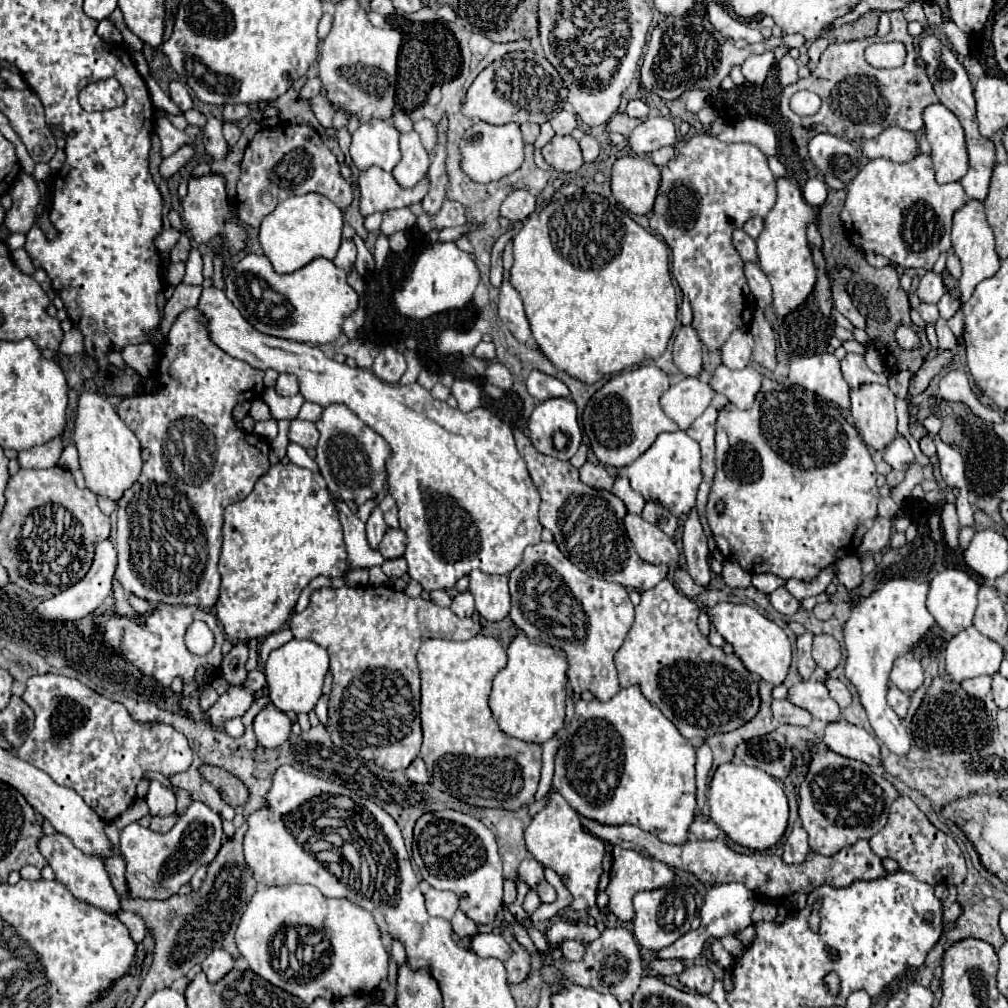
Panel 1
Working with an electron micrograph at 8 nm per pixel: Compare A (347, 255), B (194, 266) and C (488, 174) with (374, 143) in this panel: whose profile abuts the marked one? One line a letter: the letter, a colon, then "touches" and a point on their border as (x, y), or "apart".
A: apart
B: apart
C: apart

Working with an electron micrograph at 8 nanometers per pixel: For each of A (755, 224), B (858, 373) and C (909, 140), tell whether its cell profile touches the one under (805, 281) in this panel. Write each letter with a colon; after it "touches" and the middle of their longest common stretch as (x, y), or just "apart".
A: touches (761, 230)
B: apart
C: apart

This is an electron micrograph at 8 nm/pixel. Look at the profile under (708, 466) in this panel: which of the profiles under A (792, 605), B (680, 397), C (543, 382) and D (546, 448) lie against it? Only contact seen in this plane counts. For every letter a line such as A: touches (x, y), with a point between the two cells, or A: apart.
A: apart
B: touches (697, 417)
C: apart
D: apart

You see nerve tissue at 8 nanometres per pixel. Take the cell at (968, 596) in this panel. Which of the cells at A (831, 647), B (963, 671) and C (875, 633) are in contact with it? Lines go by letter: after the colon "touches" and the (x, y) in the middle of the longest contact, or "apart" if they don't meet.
A: apart
B: touches (963, 629)
C: touches (927, 607)

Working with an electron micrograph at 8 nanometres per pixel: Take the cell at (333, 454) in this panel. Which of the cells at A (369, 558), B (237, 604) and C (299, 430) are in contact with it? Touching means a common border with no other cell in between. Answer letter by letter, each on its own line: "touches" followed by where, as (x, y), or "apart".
A: touches (339, 498)
B: touches (325, 483)
C: touches (318, 435)

